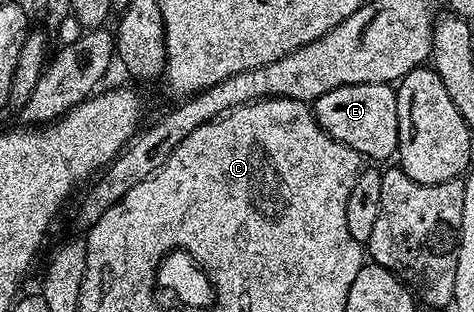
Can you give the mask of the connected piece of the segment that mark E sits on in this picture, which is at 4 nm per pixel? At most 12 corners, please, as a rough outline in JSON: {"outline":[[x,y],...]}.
{"outline":[[347,84],[311,104],[319,128],[362,159],[392,159],[397,91]]}

